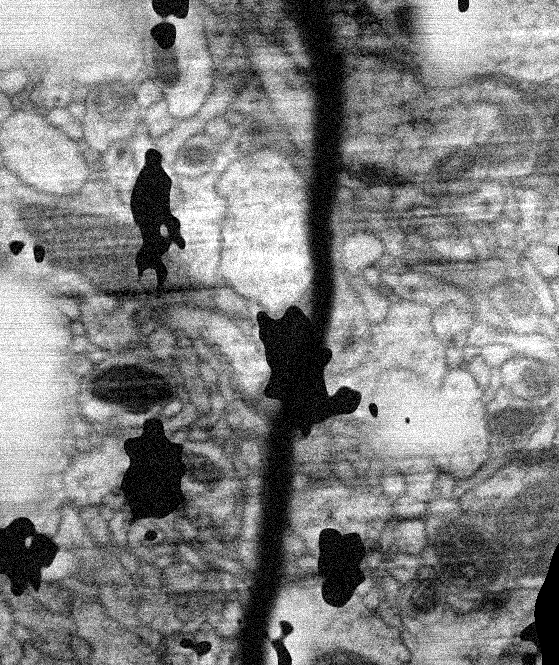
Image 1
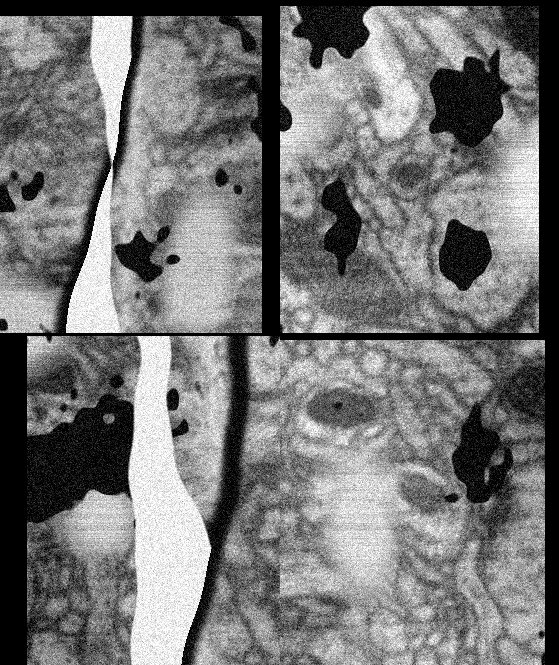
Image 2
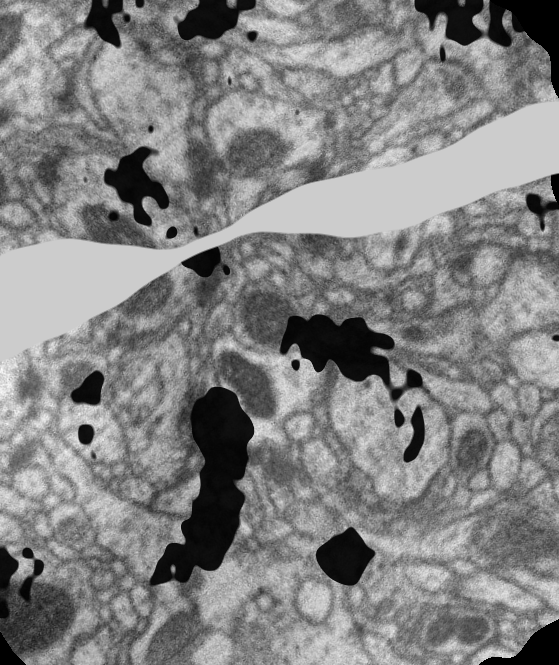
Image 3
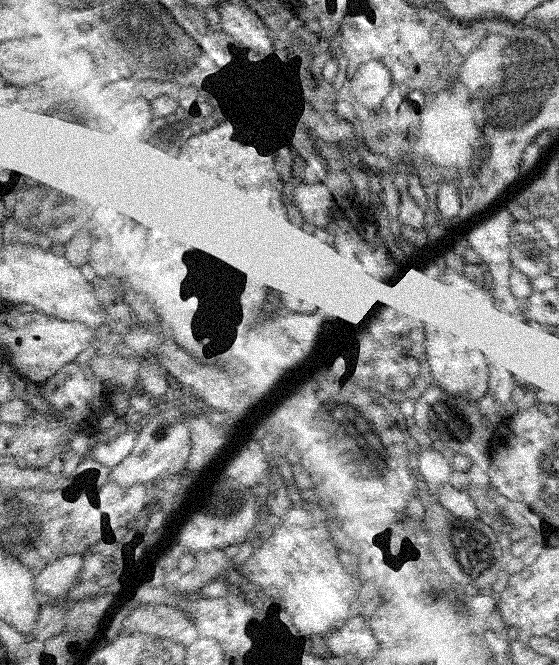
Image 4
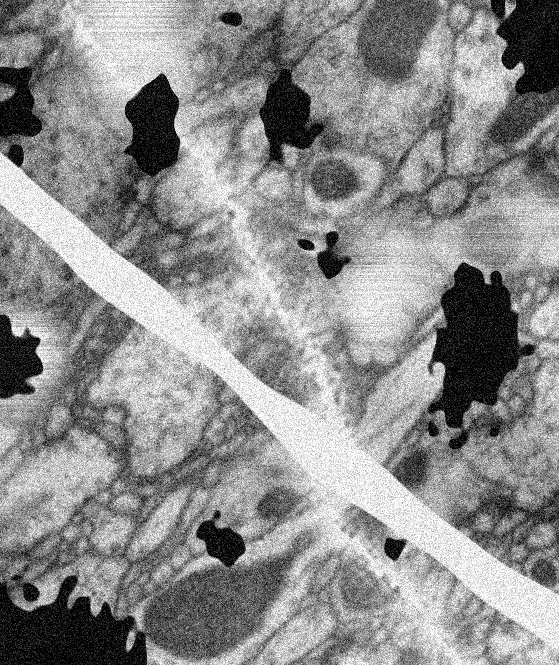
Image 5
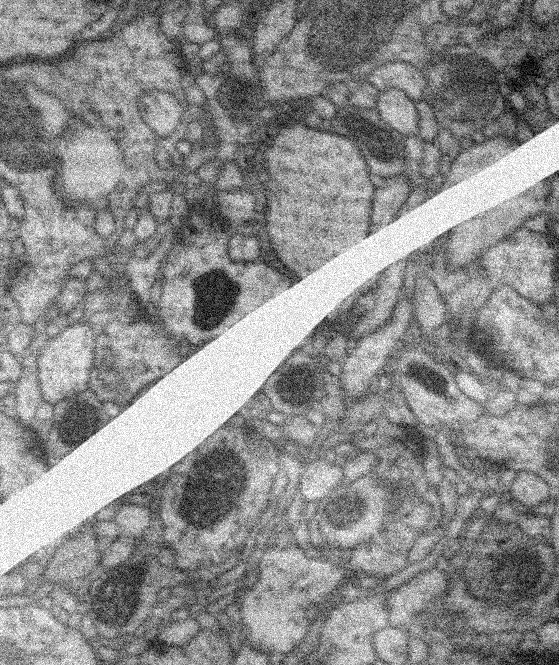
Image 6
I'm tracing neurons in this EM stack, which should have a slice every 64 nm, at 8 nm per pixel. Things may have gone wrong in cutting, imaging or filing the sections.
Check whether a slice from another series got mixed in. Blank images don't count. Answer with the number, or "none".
5

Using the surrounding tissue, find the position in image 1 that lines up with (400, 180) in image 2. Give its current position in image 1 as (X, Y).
(187, 161)

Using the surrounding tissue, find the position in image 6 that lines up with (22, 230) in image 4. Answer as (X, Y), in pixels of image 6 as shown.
(496, 119)

